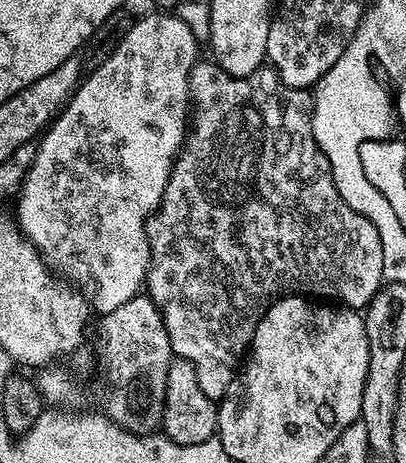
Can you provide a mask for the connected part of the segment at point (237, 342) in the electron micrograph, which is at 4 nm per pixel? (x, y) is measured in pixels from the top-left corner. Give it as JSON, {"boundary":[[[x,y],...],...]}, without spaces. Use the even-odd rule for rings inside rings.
{"boundary":[[[200,59],[196,61],[191,72],[191,104],[193,116],[189,121],[190,129],[183,142],[183,148],[175,159],[175,166],[171,168],[169,183],[165,187],[165,195],[161,199],[159,210],[152,213],[147,220],[151,266],[147,272],[145,293],[151,297],[164,319],[174,356],[180,361],[188,361],[195,365],[201,391],[205,391],[205,395],[209,395],[211,401],[218,403],[229,391],[241,362],[248,356],[251,340],[257,331],[257,323],[261,323],[265,311],[269,311],[269,307],[275,301],[279,301],[282,297],[306,297],[326,299],[348,309],[366,310],[374,297],[379,294],[385,281],[383,248],[381,235],[375,224],[365,219],[365,215],[353,211],[353,207],[349,207],[349,203],[341,199],[337,191],[329,159],[321,151],[313,135],[311,126],[313,97],[308,90],[291,89],[284,85],[278,73],[270,67],[261,67],[247,77],[234,77],[216,65],[214,60]]]}

